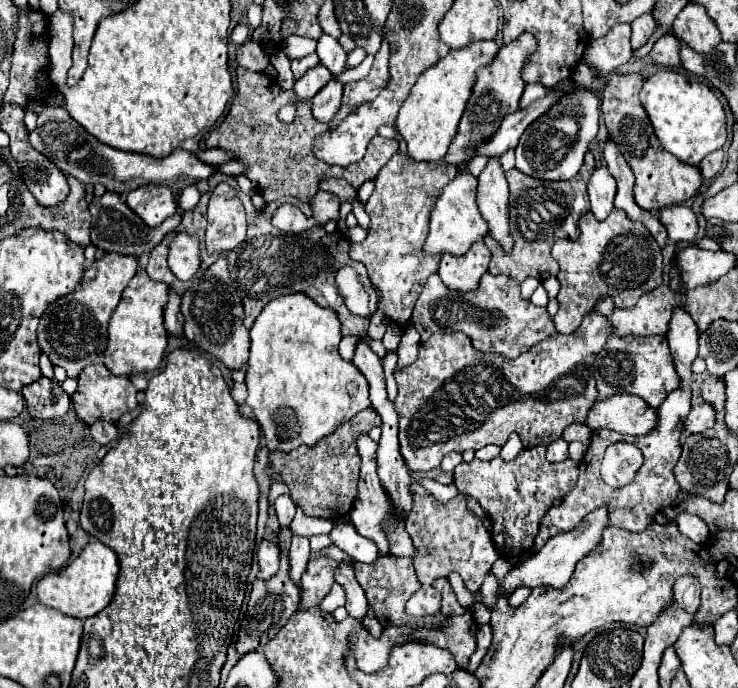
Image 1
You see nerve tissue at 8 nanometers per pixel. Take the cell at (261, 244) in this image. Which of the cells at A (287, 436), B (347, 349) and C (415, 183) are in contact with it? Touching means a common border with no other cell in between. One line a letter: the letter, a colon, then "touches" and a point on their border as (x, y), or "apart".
A: touches (311, 300)
B: touches (352, 335)
C: touches (362, 263)

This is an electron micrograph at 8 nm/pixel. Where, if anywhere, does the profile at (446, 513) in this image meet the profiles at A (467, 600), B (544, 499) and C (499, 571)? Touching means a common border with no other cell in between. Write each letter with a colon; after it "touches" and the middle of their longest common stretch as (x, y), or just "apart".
A: touches (463, 580)
B: touches (493, 543)
C: touches (492, 566)

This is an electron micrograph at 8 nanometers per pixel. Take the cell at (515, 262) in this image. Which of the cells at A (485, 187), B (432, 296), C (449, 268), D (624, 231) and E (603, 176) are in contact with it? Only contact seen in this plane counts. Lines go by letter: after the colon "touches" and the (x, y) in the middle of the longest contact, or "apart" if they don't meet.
A: touches (509, 214)
B: touches (504, 276)
C: touches (490, 258)
D: touches (566, 238)
E: touches (587, 189)

